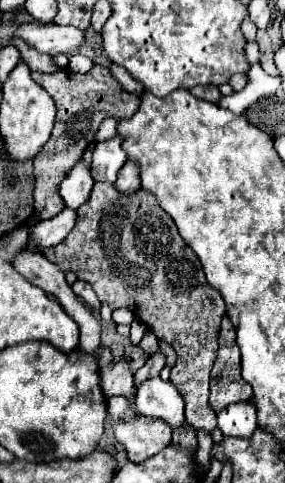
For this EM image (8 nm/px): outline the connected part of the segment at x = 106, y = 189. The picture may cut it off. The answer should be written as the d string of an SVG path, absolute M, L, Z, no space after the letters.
M98 181L94 183L90 199L82 207L78 207L76 215L78 217L72 233L68 233L68 237L56 247L44 249L44 257L56 263L62 271L74 271L80 281L92 283L100 301L108 299L112 309L126 307L138 315L142 307L142 321L148 325L148 329L152 329L154 335L158 335L158 339L170 343L178 355L176 367L170 373L170 381L176 385L186 403L186 419L194 429L206 429L208 433L212 433L212 429L216 427L216 413L208 403L208 385L218 349L220 317L226 315L226 303L222 295L212 285L208 285L196 253L184 243L176 229L176 223L158 205L156 197L144 189L126 195L120 193L116 185Z

